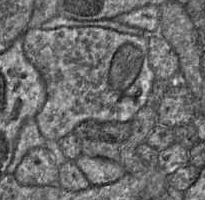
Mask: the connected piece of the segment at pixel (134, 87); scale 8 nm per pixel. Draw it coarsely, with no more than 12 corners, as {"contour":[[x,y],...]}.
{"contour":[[27,29],[23,51],[60,141],[131,122],[156,79],[149,36]]}

